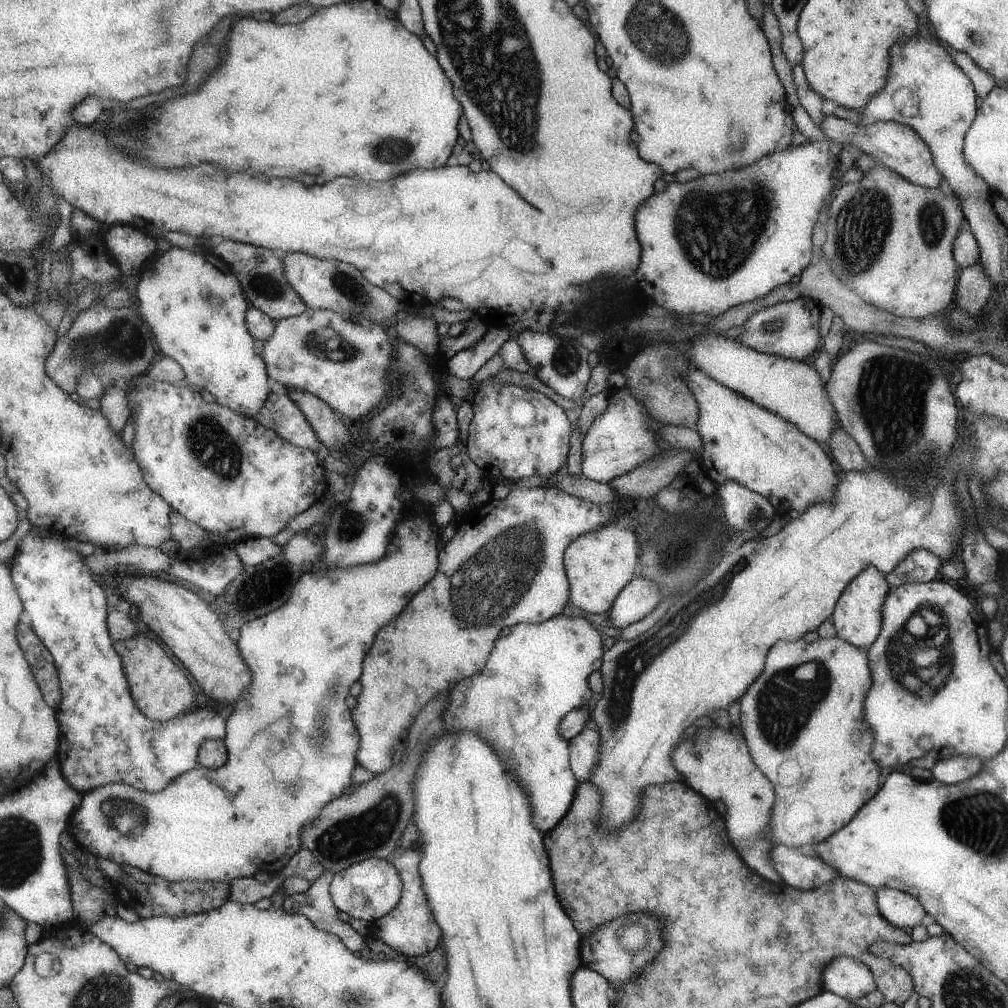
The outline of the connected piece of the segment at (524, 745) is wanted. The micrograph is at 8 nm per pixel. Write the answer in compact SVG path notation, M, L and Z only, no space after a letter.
M553 616L552 619L545 620L541 624L516 624L510 627L509 634L502 636L495 640L495 646L491 650L491 654L488 656L487 663L483 667L481 672L471 676L471 678L460 680L455 686L451 687L449 698L447 698L447 712L443 712L443 724L447 730L469 730L471 734L475 732L481 740L485 741L485 744L489 742L489 746L497 748L497 754L509 762L509 770L519 778L520 784L523 785L523 789L528 793L529 800L532 803L532 820L533 824L536 825L542 833L549 832L551 828L555 827L564 815L567 814L568 808L572 804L572 800L575 798L576 788L579 786L577 779L573 776L571 765L569 764L570 759L570 745L567 740L564 740L560 736L560 723L562 722L565 715L569 711L575 708L580 708L587 704L587 700L591 698L591 692L587 688L587 676L591 675L593 671L600 670L599 658L601 654L604 654L601 650L601 636L599 632L593 628L593 624L589 620L585 620L583 617L572 617L565 618L565 616Z

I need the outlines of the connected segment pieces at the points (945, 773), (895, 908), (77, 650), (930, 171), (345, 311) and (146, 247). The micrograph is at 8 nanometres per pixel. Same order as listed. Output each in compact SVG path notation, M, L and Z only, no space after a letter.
M961 755L937 758L930 769L931 776L941 784L952 785L975 776L981 770L983 760Z
M877 888L877 900L880 915L897 928L913 928L921 924L925 915L924 907L909 893L897 889Z
M35 530L29 531L15 552L11 572L12 582L24 600L25 613L30 615L35 632L53 654L61 672L65 698L59 708L61 732L57 759L65 778L75 790L87 794L95 788L103 788L105 784L125 782L137 790L159 792L177 776L198 765L197 753L205 740L224 740L227 734L225 721L211 707L197 706L194 712L185 712L163 722L147 720L137 712L125 676L124 661L117 652L108 625L108 616L117 603L116 598L104 583L95 578L85 556L71 548L66 537L53 532L43 538L35 534Z
M824 115L818 127L823 132L825 138L829 138L829 140L836 143L857 146L857 148L861 149L861 152L873 156L883 167L904 177L911 184L925 188L937 188L939 186L941 173L937 172L937 168L933 168L931 149L908 125L887 121L861 126L839 119L833 115Z
M288 252L281 255L284 274L297 296L313 310L331 310L347 318L359 320L367 325L376 324L387 328L389 322L406 306L384 289L369 284L353 266L333 259L313 258L308 254Z
M113 225L102 236L109 255L123 275L139 276L143 262L158 250L155 238L132 226Z

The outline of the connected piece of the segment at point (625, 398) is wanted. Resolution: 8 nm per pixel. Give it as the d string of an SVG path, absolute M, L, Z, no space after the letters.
M627 386L611 390L607 406L603 414L599 414L593 419L581 443L581 475L601 484L607 484L609 480L624 475L641 464L647 464L649 460L655 460L664 443L659 439L661 424L657 420L653 420L653 416Z

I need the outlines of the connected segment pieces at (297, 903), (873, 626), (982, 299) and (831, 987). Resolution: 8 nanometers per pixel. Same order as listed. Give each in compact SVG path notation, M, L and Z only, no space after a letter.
M329 870L323 871L317 880L310 882L309 888L305 892L291 894L291 896L284 898L281 907L289 914L308 917L318 929L340 937L353 952L366 952L367 944L362 934L353 930L349 923L339 921L337 918L338 910L332 902L331 893L328 891L334 876L335 874Z
M864 568L847 587L836 603L835 610L830 615L831 622L836 628L836 636L855 646L856 649L866 650L877 638L883 619L883 604L891 585L887 576L877 572L877 568Z
M979 261L977 264L962 268L957 283L957 300L954 301L954 306L959 306L963 312L972 317L983 312L983 307L993 288L991 280L985 276L987 274L983 272L983 266Z
M839 956L825 967L822 975L824 990L832 992L835 996L840 996L845 1000L861 1001L862 998L876 989L876 980L872 976L872 971L868 965L863 964L860 960L851 957Z

